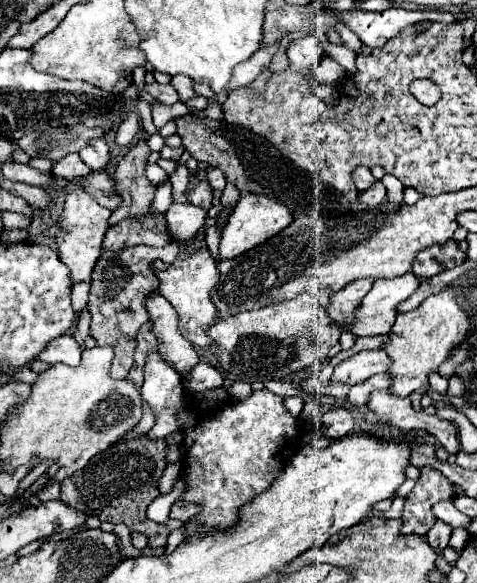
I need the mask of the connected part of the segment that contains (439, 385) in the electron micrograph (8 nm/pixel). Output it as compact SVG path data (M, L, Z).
M430 372L428 382L430 382L430 386L432 386L436 392L440 392L442 396L446 396L446 384L448 384L446 378L442 378L438 372Z

